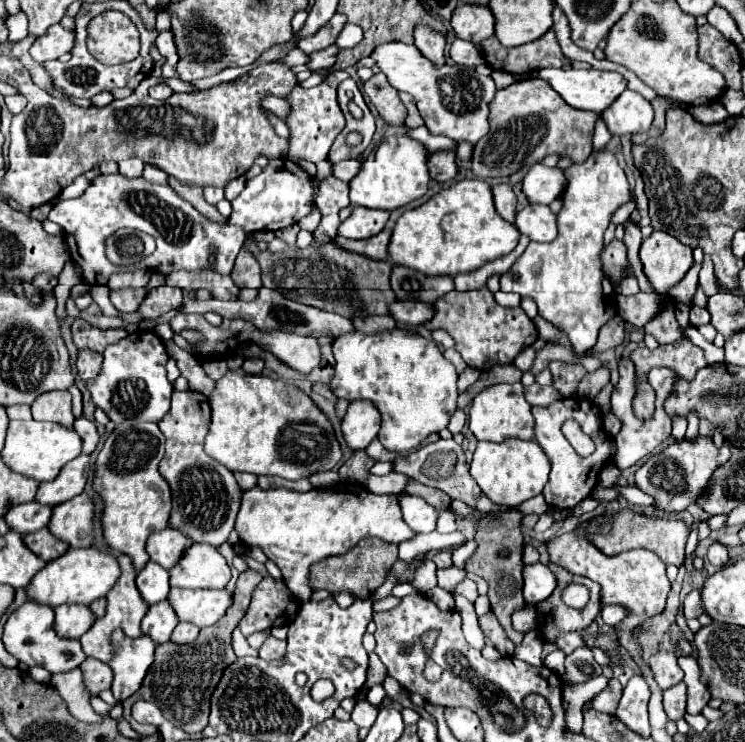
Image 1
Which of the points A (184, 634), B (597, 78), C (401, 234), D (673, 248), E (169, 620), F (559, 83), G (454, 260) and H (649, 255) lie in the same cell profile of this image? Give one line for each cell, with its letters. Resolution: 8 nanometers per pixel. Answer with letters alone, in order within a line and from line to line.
A
B F
C G
D H
E

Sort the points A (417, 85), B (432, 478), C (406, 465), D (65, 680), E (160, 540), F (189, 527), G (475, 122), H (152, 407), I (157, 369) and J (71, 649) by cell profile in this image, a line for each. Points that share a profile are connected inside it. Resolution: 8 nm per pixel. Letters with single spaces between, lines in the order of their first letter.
A G
B C
D
E
F
H I
J

